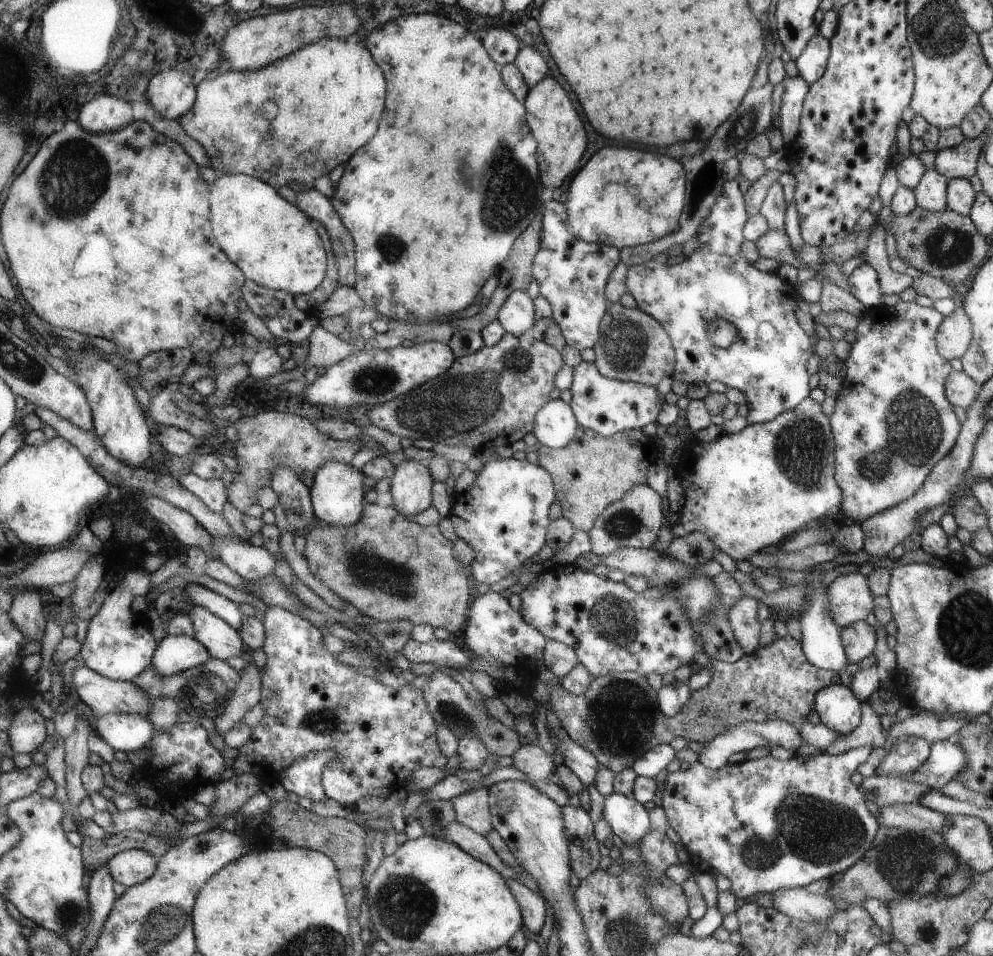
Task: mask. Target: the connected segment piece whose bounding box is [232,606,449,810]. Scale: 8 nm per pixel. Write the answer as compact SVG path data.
M270 606L267 608L264 614L264 632L266 632L266 638L262 650L266 653L266 666L262 670L261 679L261 697L260 704L264 708L264 716L260 723L252 728L252 736L250 740L240 748L240 752L237 752L236 762L234 762L234 772L236 775L250 773L257 776L262 784L273 784L277 777L284 773L295 761L298 761L300 757L307 756L309 753L323 753L324 751L336 750L336 760L333 766L327 766L323 769L321 775L321 781L323 782L324 794L327 798L334 799L340 805L345 808L350 808L354 810L356 804L359 800L369 800L371 796L377 796L382 791L387 789L396 791L400 788L400 784L407 784L408 774L416 768L432 768L438 766L446 766L449 758L446 758L442 752L440 752L439 747L439 726L435 721L434 715L431 713L427 706L427 699L424 692L420 688L415 688L411 684L405 684L400 688L400 690L394 690L390 686L380 684L368 676L364 676L362 672L358 672L356 668L350 666L349 664L342 664L336 660L335 654L326 650L324 642L322 642L323 633L310 621L300 618L296 613L284 610L283 608Z

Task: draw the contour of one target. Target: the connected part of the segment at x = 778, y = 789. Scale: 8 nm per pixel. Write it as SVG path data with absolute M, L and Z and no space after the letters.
M865 745L862 747L852 748L840 755L818 754L818 756L810 756L802 758L798 754L792 755L788 760L781 760L772 757L771 755L762 757L758 760L744 761L742 763L727 763L720 769L710 770L702 763L692 764L690 768L683 767L680 770L670 774L664 781L664 788L660 794L659 803L664 809L667 816L669 826L672 827L680 837L681 844L689 854L689 865L692 866L695 874L706 872L713 878L723 875L731 882L729 889L736 898L742 898L745 901L750 901L755 895L760 892L776 892L782 888L804 887L820 878L831 879L836 872L843 873L851 868L855 862L864 858L864 854L874 844L874 836L879 832L878 820L874 814L868 812L866 802L862 792L852 784L850 776L852 772L857 770L862 764L871 760L870 754L875 746Z

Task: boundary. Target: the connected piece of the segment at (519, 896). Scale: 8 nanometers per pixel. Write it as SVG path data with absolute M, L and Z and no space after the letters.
M512 878L506 879L508 886L511 887L512 894L519 902L523 912L523 926L534 933L540 934L546 922L546 903L541 895L532 892L532 889L526 888L524 884Z

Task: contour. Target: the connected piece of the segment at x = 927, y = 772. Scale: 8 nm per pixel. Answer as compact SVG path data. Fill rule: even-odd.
M941 740L931 744L931 753L926 762L914 774L908 774L906 779L908 782L924 784L928 788L938 790L940 786L955 778L958 772L962 772L966 764L966 754L958 743Z

